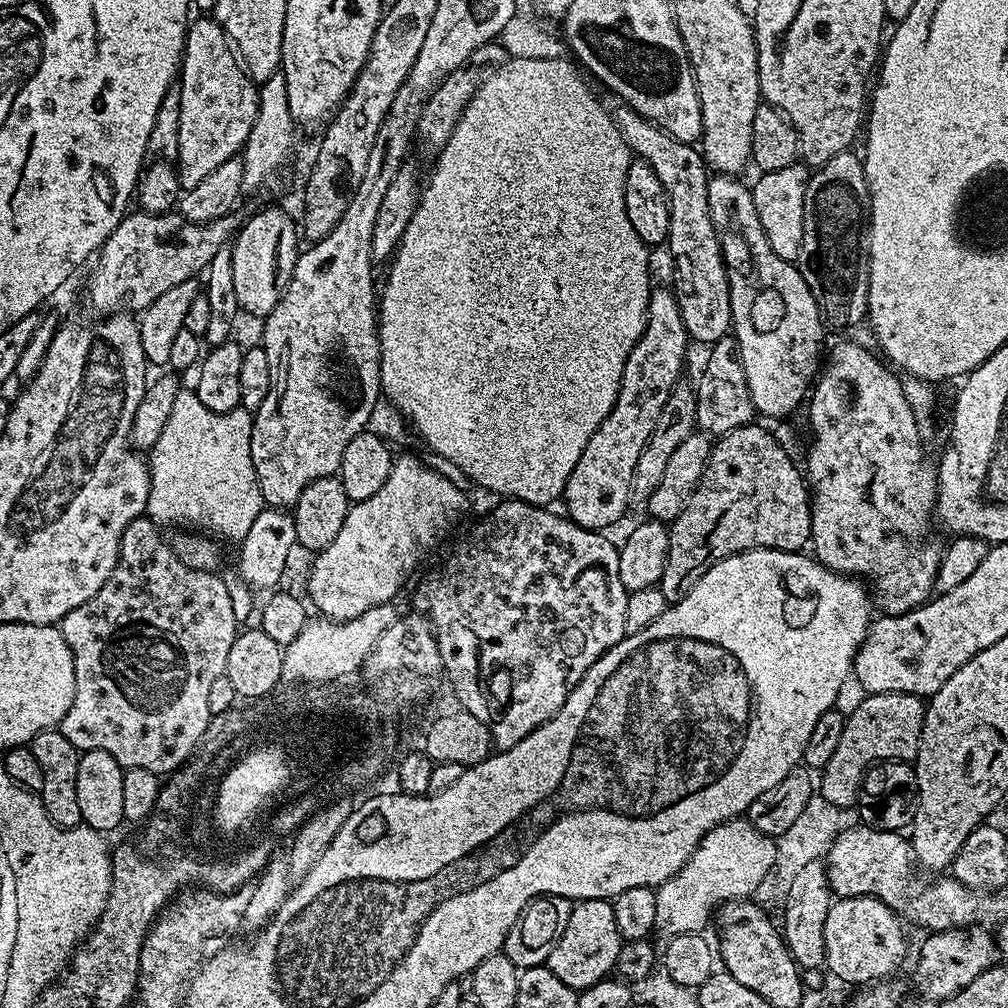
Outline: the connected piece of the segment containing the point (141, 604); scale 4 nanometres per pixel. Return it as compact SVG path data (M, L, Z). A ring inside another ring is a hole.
M141 518L130 522L122 534L120 543L120 557L102 590L90 598L90 602L82 602L78 610L70 610L66 618L62 618L58 625L62 638L66 638L66 644L70 646L74 658L74 702L70 702L70 710L66 718L58 726L58 730L75 746L77 752L83 754L90 750L106 750L114 762L118 762L124 769L137 768L138 770L150 770L157 774L169 774L176 768L186 763L188 756L202 737L202 732L211 719L210 710L210 685L224 675L226 670L226 657L230 655L230 646L234 646L234 638L238 634L236 628L236 604L232 601L232 592L222 577L216 576L215 571L203 572L200 568L186 566L177 556L171 543L160 532L151 519Z

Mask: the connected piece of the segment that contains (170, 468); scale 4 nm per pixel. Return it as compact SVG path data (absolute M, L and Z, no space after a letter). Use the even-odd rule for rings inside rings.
M181 390L178 398L174 398L174 410L170 410L166 430L162 430L158 442L150 450L148 473L152 479L152 489L148 507L151 519L157 525L180 524L176 526L187 526L197 533L211 534L221 541L239 542L246 538L246 534L250 534L254 518L258 518L260 509L265 507L254 470L254 458L250 454L252 418L253 413L241 407L233 412L222 413L206 410L195 391Z

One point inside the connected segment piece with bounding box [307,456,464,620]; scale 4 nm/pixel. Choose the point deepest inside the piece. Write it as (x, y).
(385, 537)

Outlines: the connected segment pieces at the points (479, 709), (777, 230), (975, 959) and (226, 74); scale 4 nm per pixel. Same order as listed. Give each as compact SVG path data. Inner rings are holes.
M511 498L501 499L500 504L496 504L452 549L448 552L448 557L441 562L437 568L432 568L424 577L420 580L420 585L417 586L416 592L420 596L424 596L420 601L417 602L416 608L420 612L425 612L428 615L428 620L432 623L432 632L436 635L436 643L434 643L434 649L440 656L440 662L443 669L443 679L448 682L449 686L452 687L452 692L456 695L456 700L461 709L470 714L474 714L474 718L478 718L478 722L482 722L486 727L492 731L492 742L497 749L503 750L505 748L513 748L518 742L522 742L522 738L526 738L532 733L538 726L542 726L553 716L553 714L559 710L560 707L566 702L566 698L574 690L574 686L578 686L578 682L582 682L582 678L586 674L586 670L590 670L590 666L594 666L594 662L598 662L598 658L602 658L602 654L606 654L606 650L610 650L614 645L624 639L627 633L627 606L629 593L622 586L622 578L618 578L618 558L620 557L620 549L614 543L611 544L607 540L605 533L600 530L593 530L590 528L583 528L574 523L573 520L569 520L567 515L560 514L555 516L552 510L539 504L527 504L521 500L513 500Z
M797 162L790 166L782 166L782 170L760 172L756 185L751 185L754 207L758 219L765 231L770 249L778 254L778 258L796 261L798 250L802 250L802 218L806 206L806 186L810 175L809 165Z
M969 926L966 928L947 928L941 932L928 932L925 935L924 945L920 948L920 957L916 960L916 988L928 1000L939 1002L950 999L958 990L962 990L978 978L978 974L985 972L987 968L993 967L995 957L998 952L994 943L994 936L981 926Z
M200 14L188 25L184 39L184 54L178 73L181 92L181 142L179 161L179 185L181 189L193 188L210 170L218 170L222 162L233 159L243 149L259 110L258 85L244 71L233 47L229 44L222 26L211 15Z

